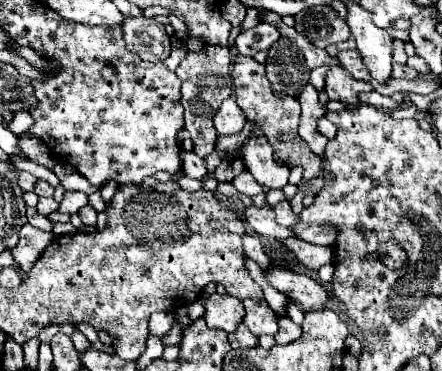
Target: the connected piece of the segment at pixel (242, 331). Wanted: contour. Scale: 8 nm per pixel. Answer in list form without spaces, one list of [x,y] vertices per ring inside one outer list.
[[[241,323],[234,334],[228,335],[232,349],[253,348],[259,345],[259,338],[254,336],[244,323]]]

